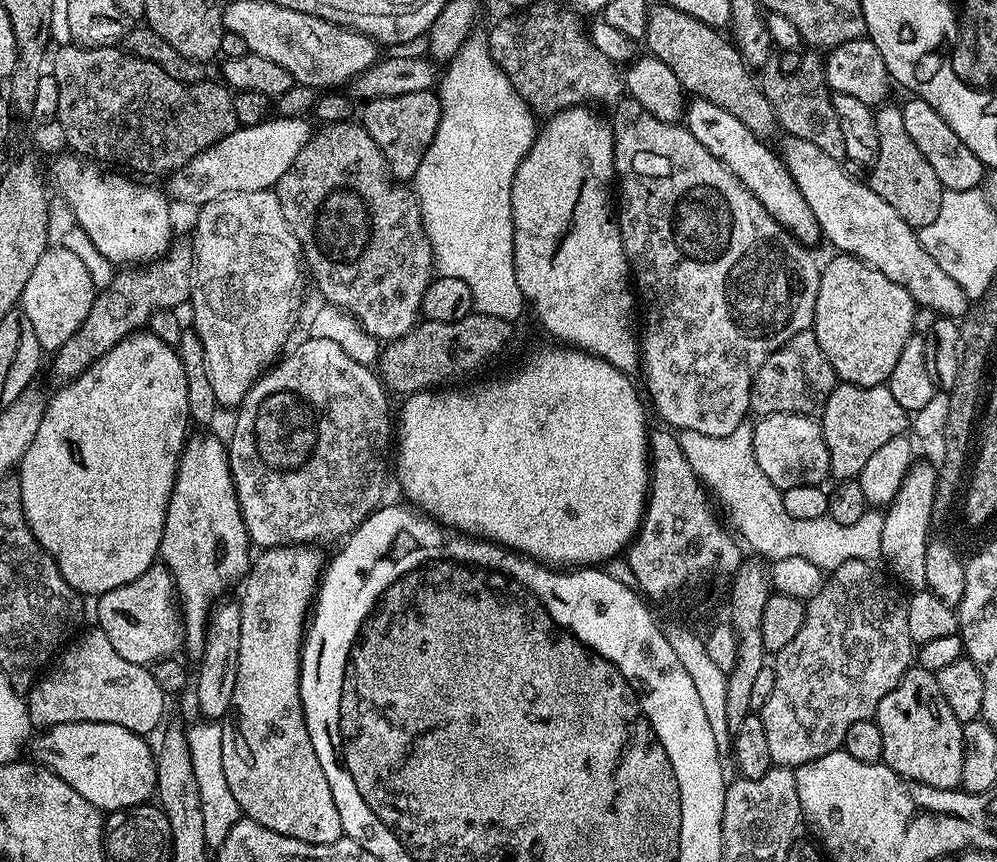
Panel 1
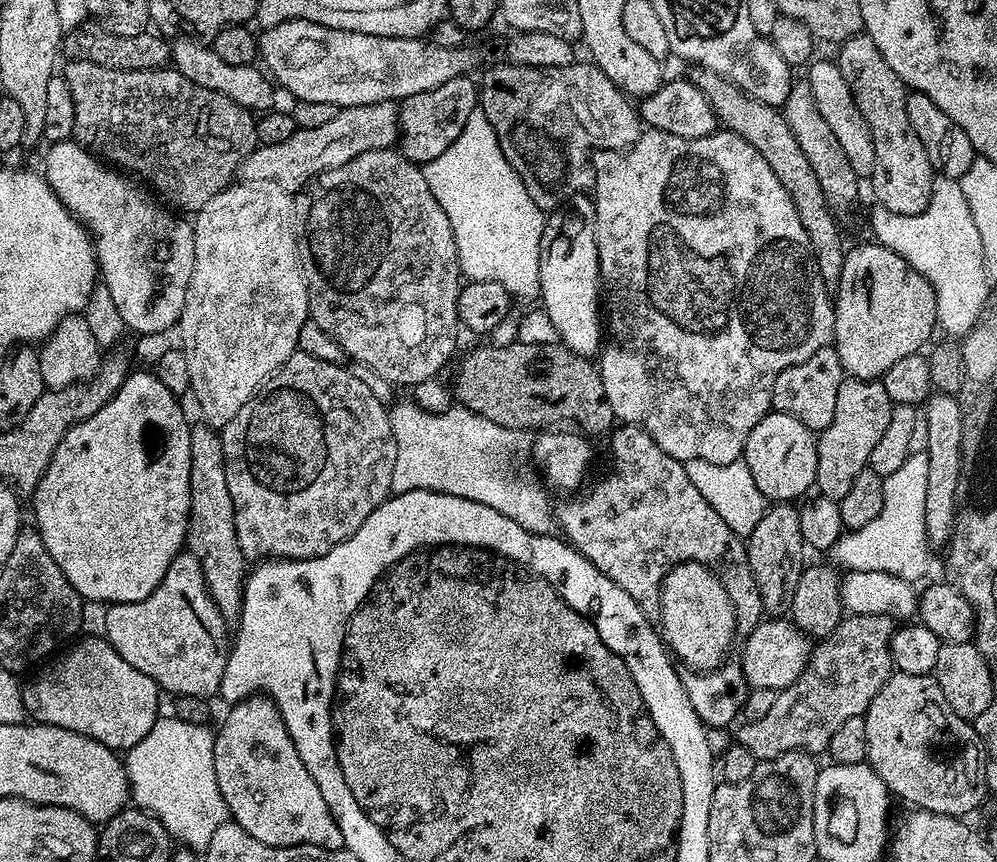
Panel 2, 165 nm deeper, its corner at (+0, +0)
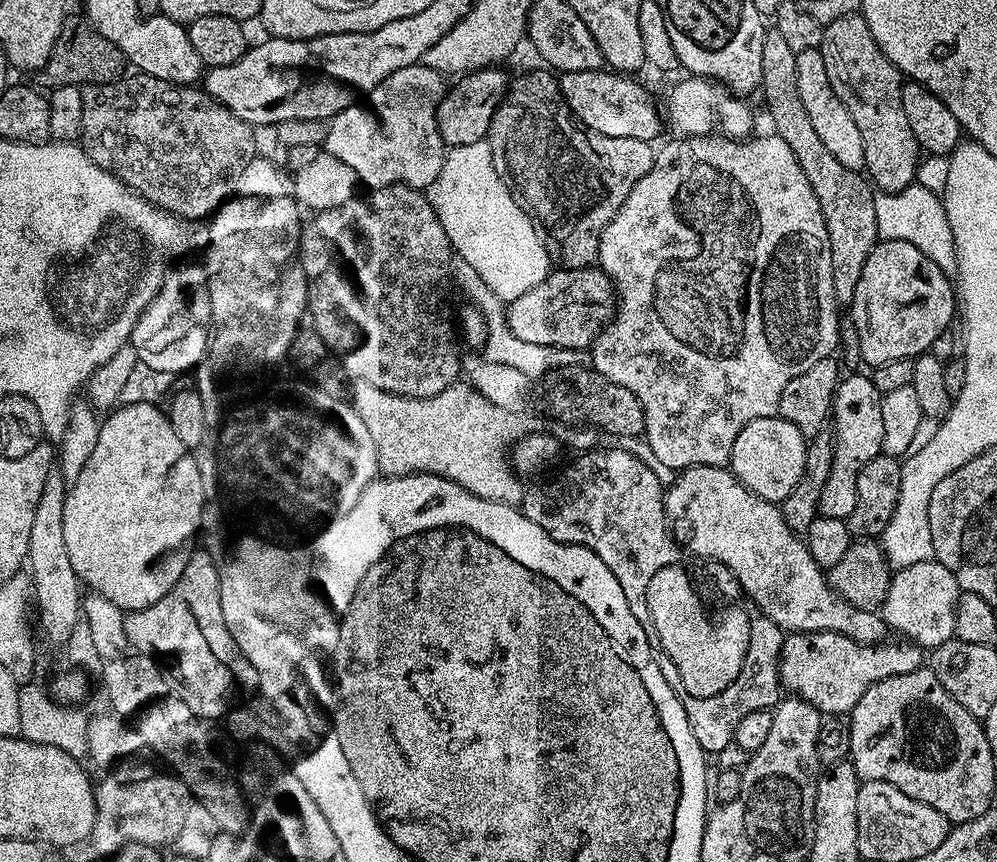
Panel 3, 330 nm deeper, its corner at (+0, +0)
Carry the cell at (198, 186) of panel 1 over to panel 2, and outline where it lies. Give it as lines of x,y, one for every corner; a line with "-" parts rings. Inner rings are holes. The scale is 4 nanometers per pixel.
391,100
336,111
330,122
313,128
297,128
286,142
260,144
244,159
239,175
257,186
283,188
289,194
301,191
315,176
344,166
366,150
393,147
400,134
400,109

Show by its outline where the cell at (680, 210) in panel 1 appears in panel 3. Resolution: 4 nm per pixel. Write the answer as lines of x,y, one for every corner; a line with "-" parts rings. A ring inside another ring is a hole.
719,134
672,138
676,140
653,155
648,173
636,183
634,190
630,190
618,214
614,214
606,230
602,230
598,267
612,280
618,311
596,336
590,349
590,364
598,374
610,378
610,382
626,386
626,390
642,402
643,439
648,440
651,459
661,469
683,470
693,464
725,467
732,459
734,438
742,434
742,426
754,422
754,418
777,415
782,390
786,390
790,378
798,378
798,374
810,370
814,362
822,362
822,358
833,355
840,342
841,313
834,294
834,270
830,266
830,234
826,230
820,199
814,194
814,186
810,186
810,178
806,178
802,166
798,166
798,158
794,158
790,146
774,134
767,135
740,139

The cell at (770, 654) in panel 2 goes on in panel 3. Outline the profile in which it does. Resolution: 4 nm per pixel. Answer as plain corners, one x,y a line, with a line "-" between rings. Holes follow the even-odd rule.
793,632
785,635
780,651
780,683
787,691
788,688
792,691
789,693
793,697
809,700
821,713
829,717
843,717
851,713
853,706
859,702
862,694
866,694
866,690
870,690
870,686
898,674
910,674
925,663
926,656
919,644
904,638
897,641
897,644
859,644
837,632

